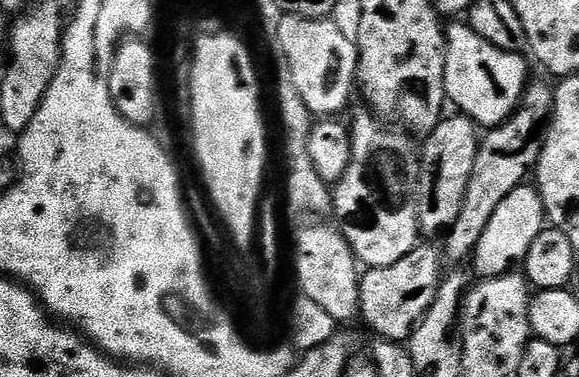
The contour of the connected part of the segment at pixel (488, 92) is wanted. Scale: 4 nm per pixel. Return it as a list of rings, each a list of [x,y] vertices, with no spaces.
[[[453,22],[445,34],[445,95],[462,116],[469,116],[482,129],[502,124],[517,109],[525,85],[531,79],[530,61],[519,52],[504,52],[475,34],[468,23]]]

